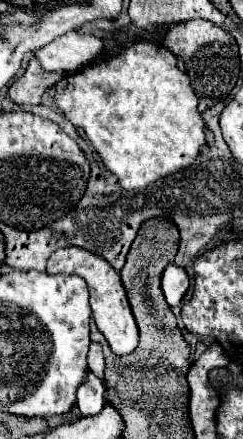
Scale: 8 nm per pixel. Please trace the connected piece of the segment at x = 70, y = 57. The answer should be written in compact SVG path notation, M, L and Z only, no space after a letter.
M68 31L56 37L52 43L36 49L34 55L46 71L74 73L80 67L88 65L100 51L102 39L88 33Z

